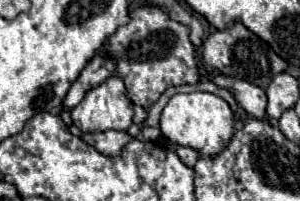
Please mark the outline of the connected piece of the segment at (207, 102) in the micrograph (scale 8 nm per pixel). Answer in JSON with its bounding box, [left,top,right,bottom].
[161,92,235,156]

